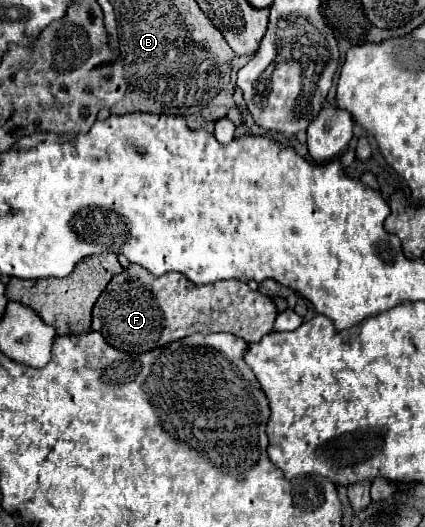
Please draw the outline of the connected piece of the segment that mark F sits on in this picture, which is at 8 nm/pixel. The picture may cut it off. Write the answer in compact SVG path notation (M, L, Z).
M130 264L124 272L116 274L92 312L92 330L100 332L108 344L128 354L144 354L158 346L166 346L194 332L232 332L246 340L246 344L258 342L272 332L276 318L276 306L262 292L250 290L240 280L222 280L216 284L198 286L186 276L170 272L160 278L148 274L142 266Z

